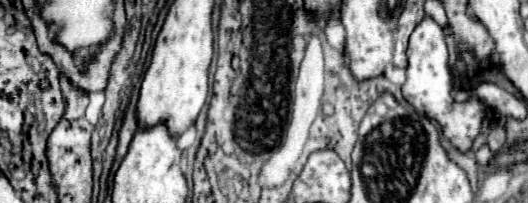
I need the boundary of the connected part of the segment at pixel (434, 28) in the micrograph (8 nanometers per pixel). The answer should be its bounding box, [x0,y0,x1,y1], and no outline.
[402,17,488,153]

